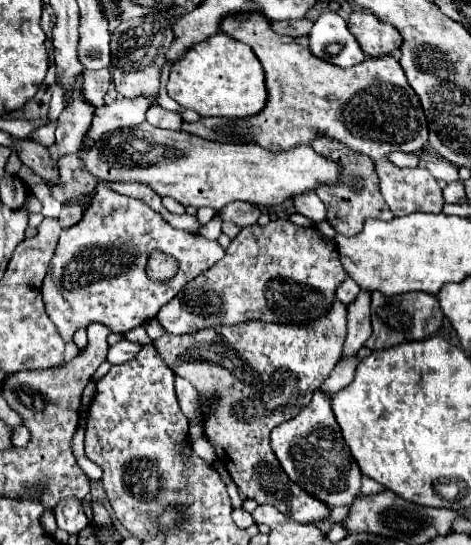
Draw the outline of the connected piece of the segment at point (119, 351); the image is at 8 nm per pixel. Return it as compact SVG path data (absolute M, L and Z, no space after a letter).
M122 339L122 341L118 341L116 345L112 345L112 347L108 349L106 361L108 361L110 365L118 365L118 363L124 363L124 361L132 359L138 351L140 351L140 345L130 343L128 339Z

